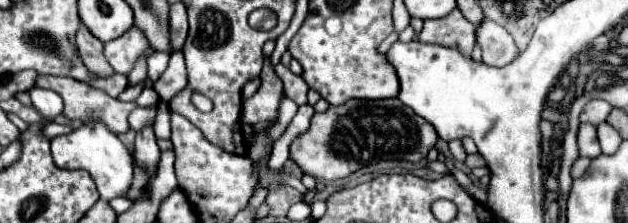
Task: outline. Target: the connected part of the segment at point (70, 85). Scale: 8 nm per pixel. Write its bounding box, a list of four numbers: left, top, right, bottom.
[37,76,137,134]

